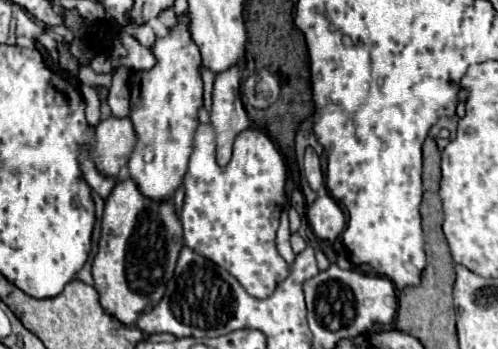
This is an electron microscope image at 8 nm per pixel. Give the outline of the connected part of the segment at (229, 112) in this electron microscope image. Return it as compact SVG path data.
M234 65L224 73L214 75L212 127L216 131L216 161L226 165L232 157L234 137L250 127L250 119L240 101L240 67Z

